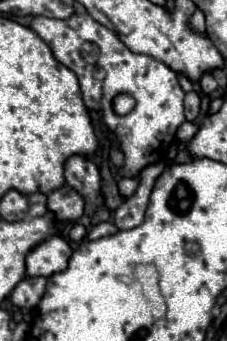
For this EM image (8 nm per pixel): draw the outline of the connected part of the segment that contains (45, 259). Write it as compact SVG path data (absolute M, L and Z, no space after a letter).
M58 234L46 238L30 254L26 256L26 274L28 276L50 276L66 270L66 262L70 260L70 246Z

